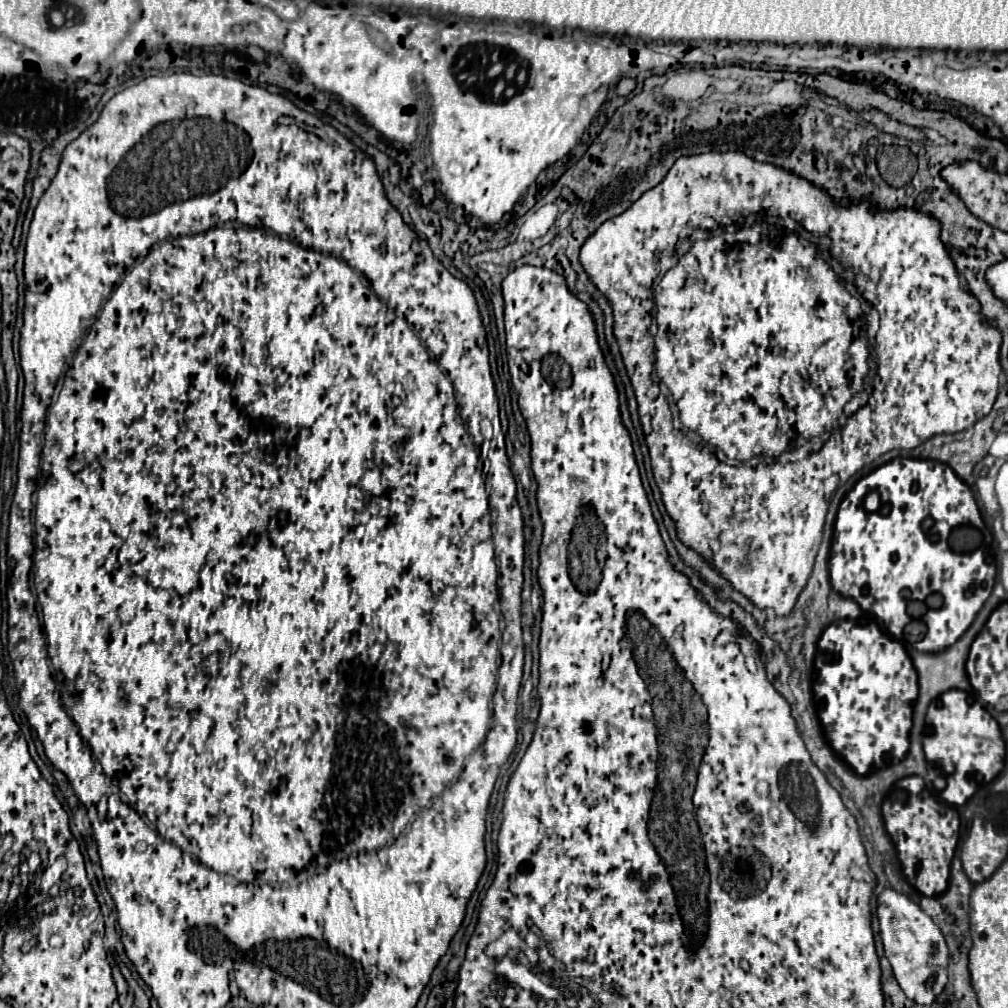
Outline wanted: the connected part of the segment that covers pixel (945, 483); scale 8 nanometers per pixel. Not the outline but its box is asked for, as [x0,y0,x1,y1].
[830,456,996,652]

